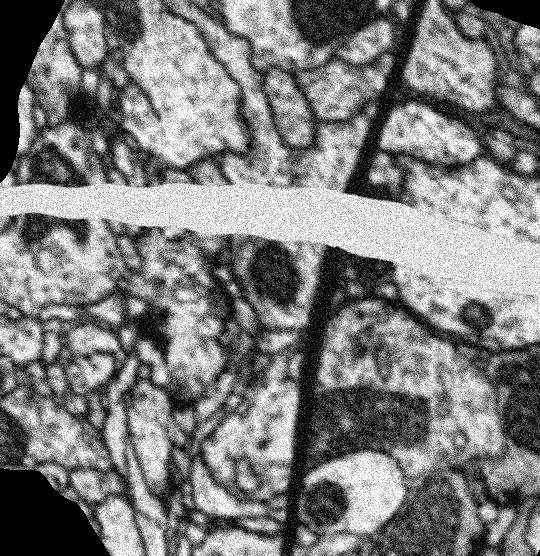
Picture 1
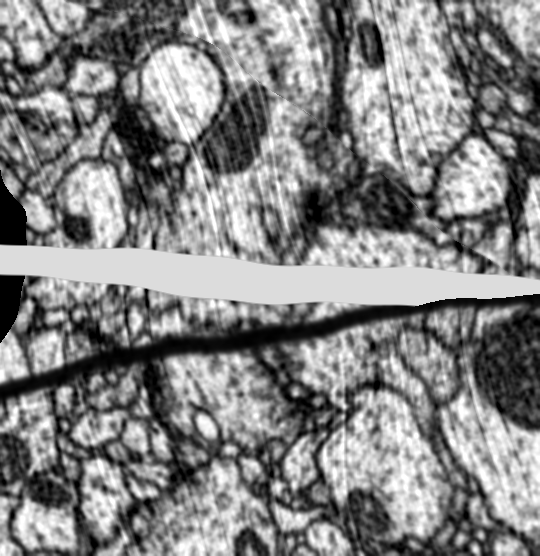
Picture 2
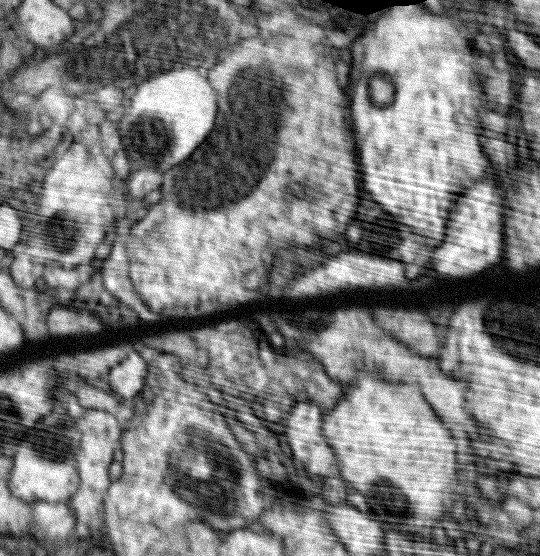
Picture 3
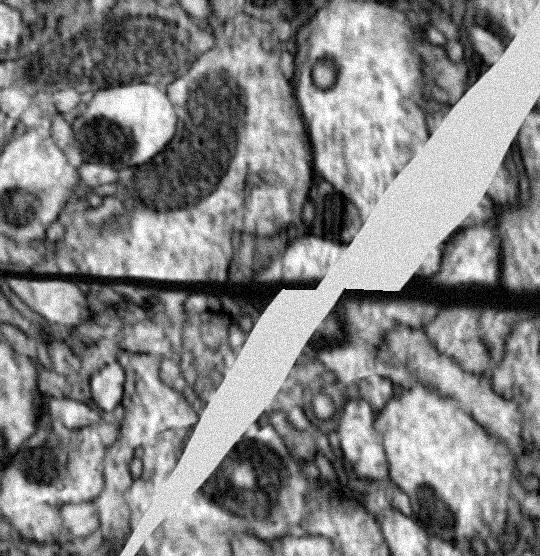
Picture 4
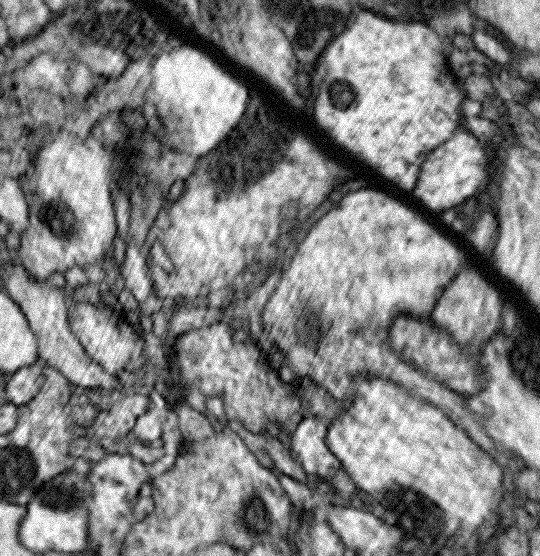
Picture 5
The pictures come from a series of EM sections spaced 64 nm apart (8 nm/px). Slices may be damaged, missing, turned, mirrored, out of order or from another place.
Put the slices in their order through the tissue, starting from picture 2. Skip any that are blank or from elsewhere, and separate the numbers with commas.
2, 5, 1, 3, 4

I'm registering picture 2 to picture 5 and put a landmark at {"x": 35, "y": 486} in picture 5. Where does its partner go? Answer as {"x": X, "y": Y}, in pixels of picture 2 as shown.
{"x": 29, "y": 478}

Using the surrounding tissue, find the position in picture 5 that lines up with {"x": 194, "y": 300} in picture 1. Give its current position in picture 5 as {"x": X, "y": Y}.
{"x": 254, "y": 377}

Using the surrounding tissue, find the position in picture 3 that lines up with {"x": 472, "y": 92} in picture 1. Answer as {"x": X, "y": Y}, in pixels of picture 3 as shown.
{"x": 538, "y": 211}

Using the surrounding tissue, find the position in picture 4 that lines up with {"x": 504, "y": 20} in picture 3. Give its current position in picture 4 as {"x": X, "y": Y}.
{"x": 462, "y": 15}

